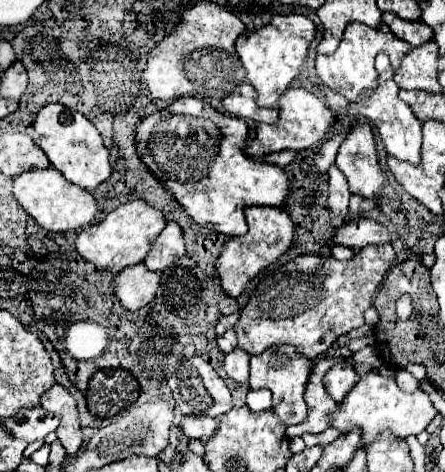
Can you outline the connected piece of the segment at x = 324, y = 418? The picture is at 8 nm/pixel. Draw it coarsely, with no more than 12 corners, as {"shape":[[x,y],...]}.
{"shape":[[321,357],[305,393],[309,417],[287,427],[287,437],[317,435],[331,425],[339,403],[323,377],[335,359]]}

